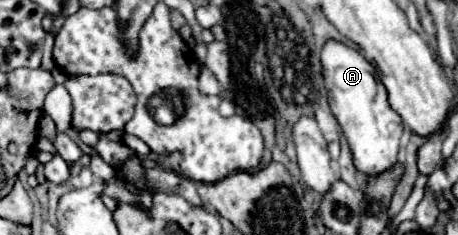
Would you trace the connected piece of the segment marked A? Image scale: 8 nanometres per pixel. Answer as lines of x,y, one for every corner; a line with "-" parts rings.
337,41
325,43
321,51
321,65
329,107
347,137
355,169
361,171
365,177
389,171
389,167
397,163
403,123
401,117
389,107
387,95
379,93
375,67
357,49
351,49

